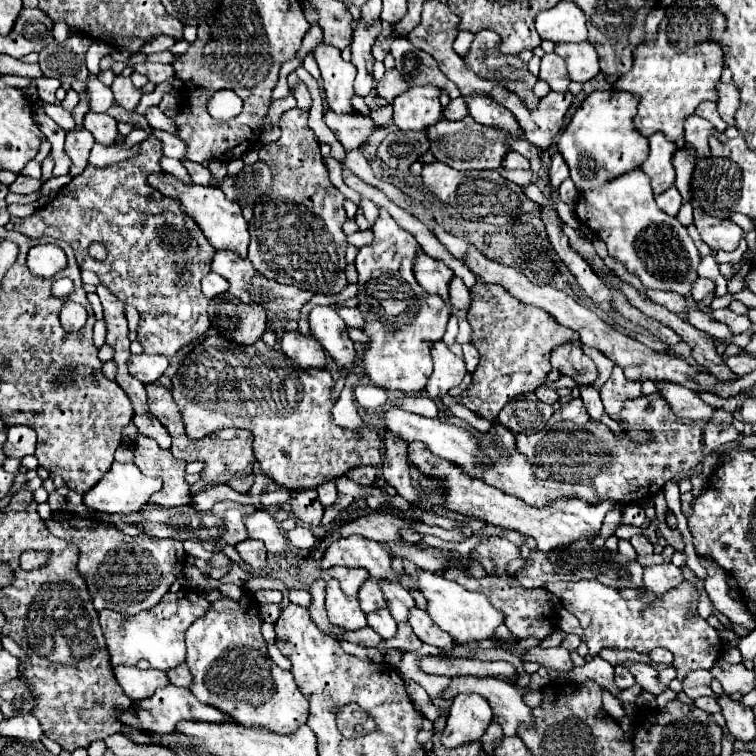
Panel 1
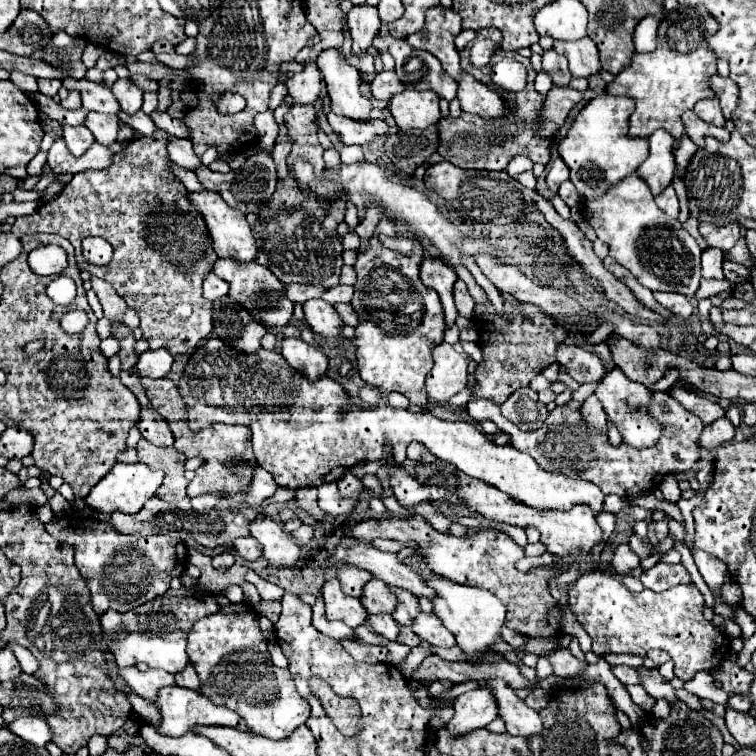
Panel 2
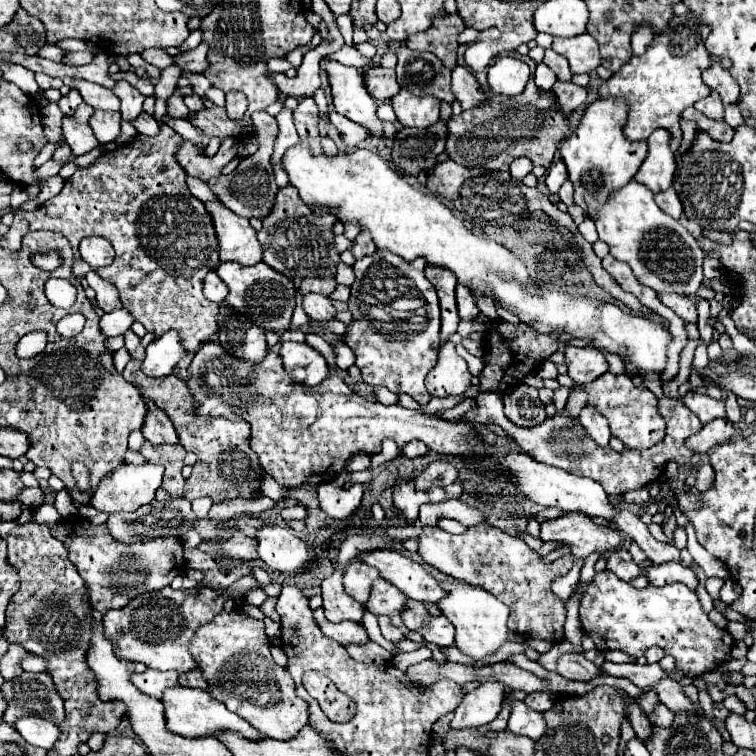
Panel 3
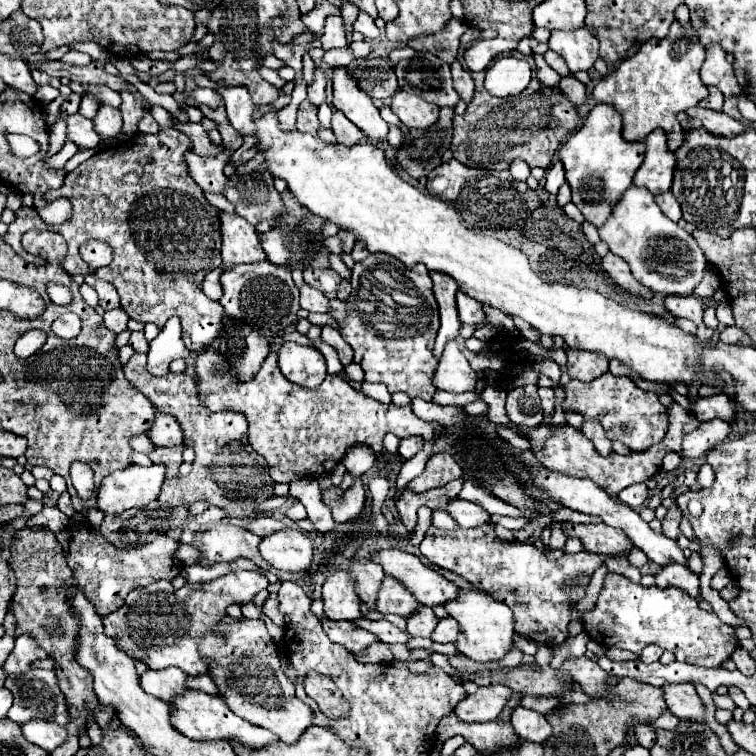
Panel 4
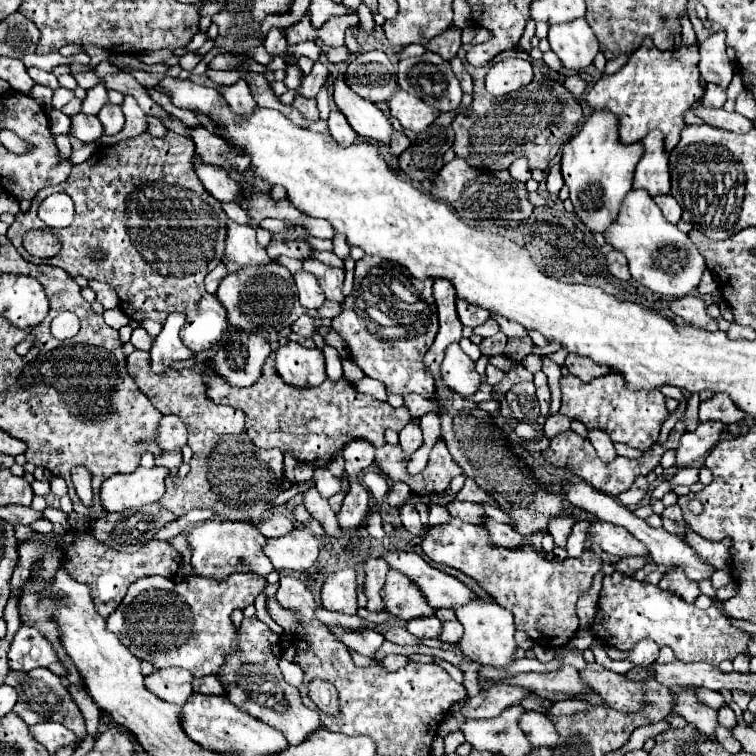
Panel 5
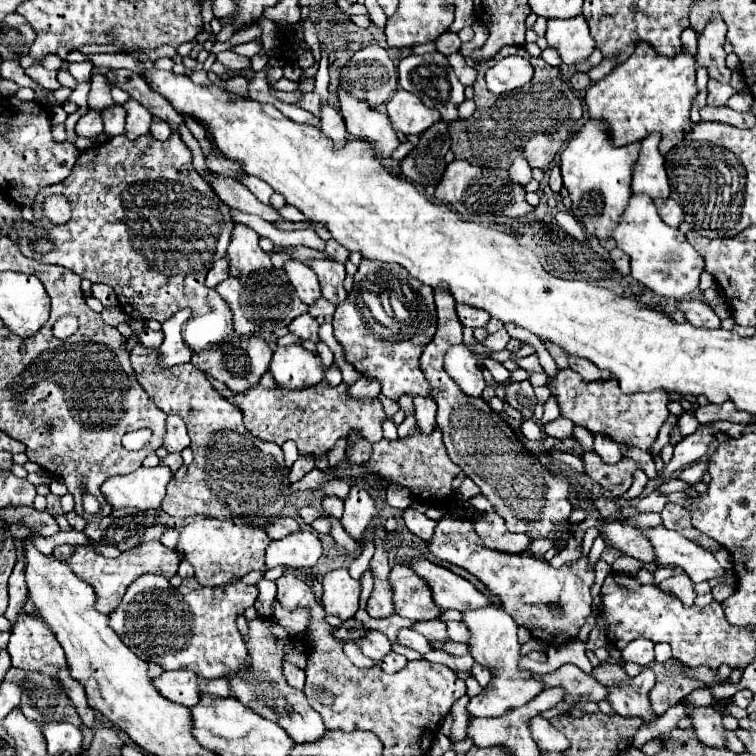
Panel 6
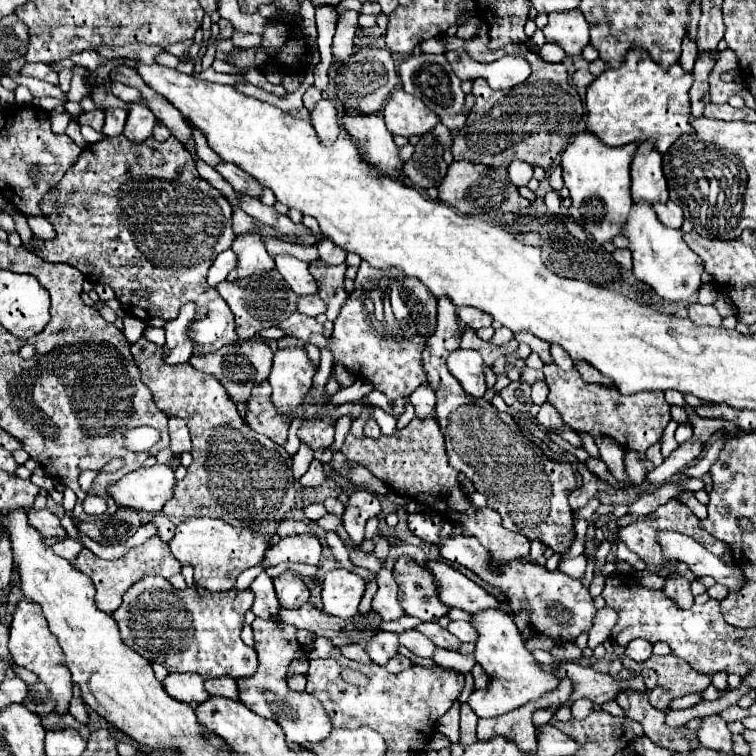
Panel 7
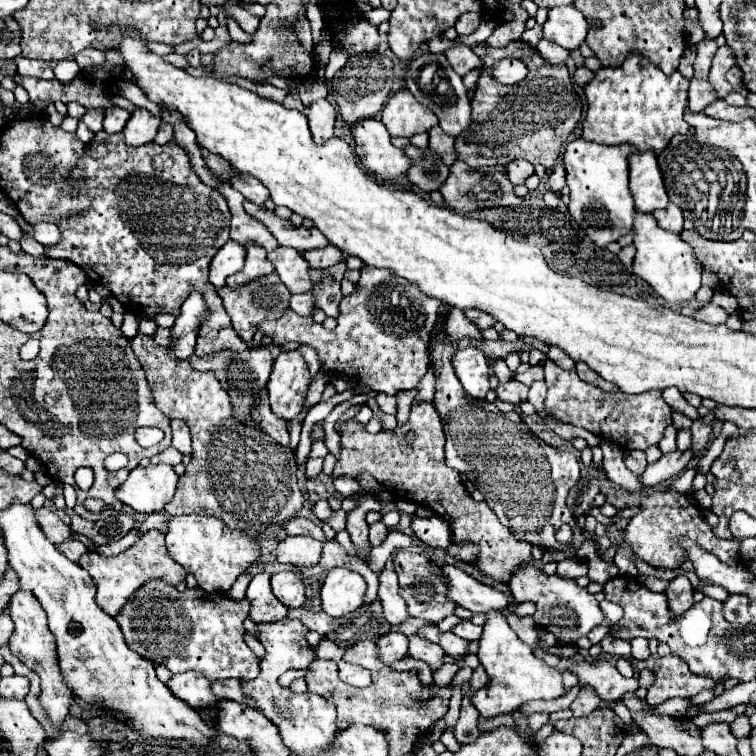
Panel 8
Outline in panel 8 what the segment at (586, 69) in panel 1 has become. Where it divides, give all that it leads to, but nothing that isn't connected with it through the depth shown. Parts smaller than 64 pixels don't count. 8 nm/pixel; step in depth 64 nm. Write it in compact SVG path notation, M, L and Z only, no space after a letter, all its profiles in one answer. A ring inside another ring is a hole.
M558 6L548 12L544 24L544 38L560 44L566 50L578 50L586 40L588 22L574 6Z

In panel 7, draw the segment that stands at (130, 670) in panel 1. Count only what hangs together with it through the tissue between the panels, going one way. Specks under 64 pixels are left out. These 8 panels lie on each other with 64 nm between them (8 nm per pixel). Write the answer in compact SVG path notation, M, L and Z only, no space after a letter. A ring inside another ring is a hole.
M196 672L168 674L162 680L162 684L164 684L164 690L168 692L168 696L172 696L174 700L186 702L192 708L196 708L198 704L202 704L208 698L208 692L204 690L204 680Z

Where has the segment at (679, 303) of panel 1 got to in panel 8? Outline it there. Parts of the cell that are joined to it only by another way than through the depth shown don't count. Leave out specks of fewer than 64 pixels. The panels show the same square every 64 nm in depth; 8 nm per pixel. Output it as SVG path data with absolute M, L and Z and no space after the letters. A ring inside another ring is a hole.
M712 302L704 304L702 308L698 308L694 312L694 320L698 322L708 322L708 324L724 324L728 318L728 314L720 308L720 306L714 306Z

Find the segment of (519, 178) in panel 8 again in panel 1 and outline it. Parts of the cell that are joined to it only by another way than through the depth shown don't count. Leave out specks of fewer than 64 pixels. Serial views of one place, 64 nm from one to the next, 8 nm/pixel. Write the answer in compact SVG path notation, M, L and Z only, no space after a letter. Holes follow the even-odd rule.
M510 150L508 152L508 156L504 156L504 166L502 168L506 168L506 170L530 170L530 162L524 158L524 156L520 156L518 152L514 152L514 150Z

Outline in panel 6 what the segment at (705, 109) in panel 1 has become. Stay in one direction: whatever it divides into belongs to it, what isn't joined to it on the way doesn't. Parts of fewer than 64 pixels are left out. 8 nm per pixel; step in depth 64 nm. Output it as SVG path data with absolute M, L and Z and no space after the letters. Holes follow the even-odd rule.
M708 80L708 104L710 106L724 106L728 98L734 94L730 84L720 84L716 80Z

